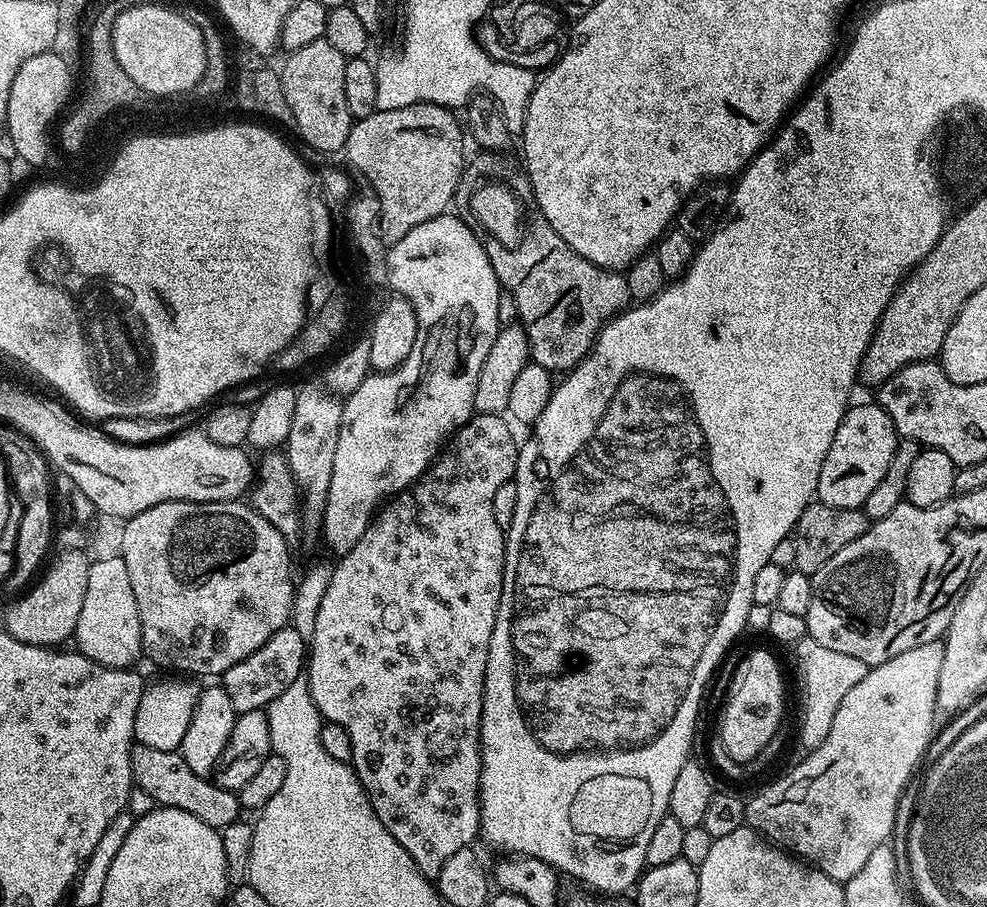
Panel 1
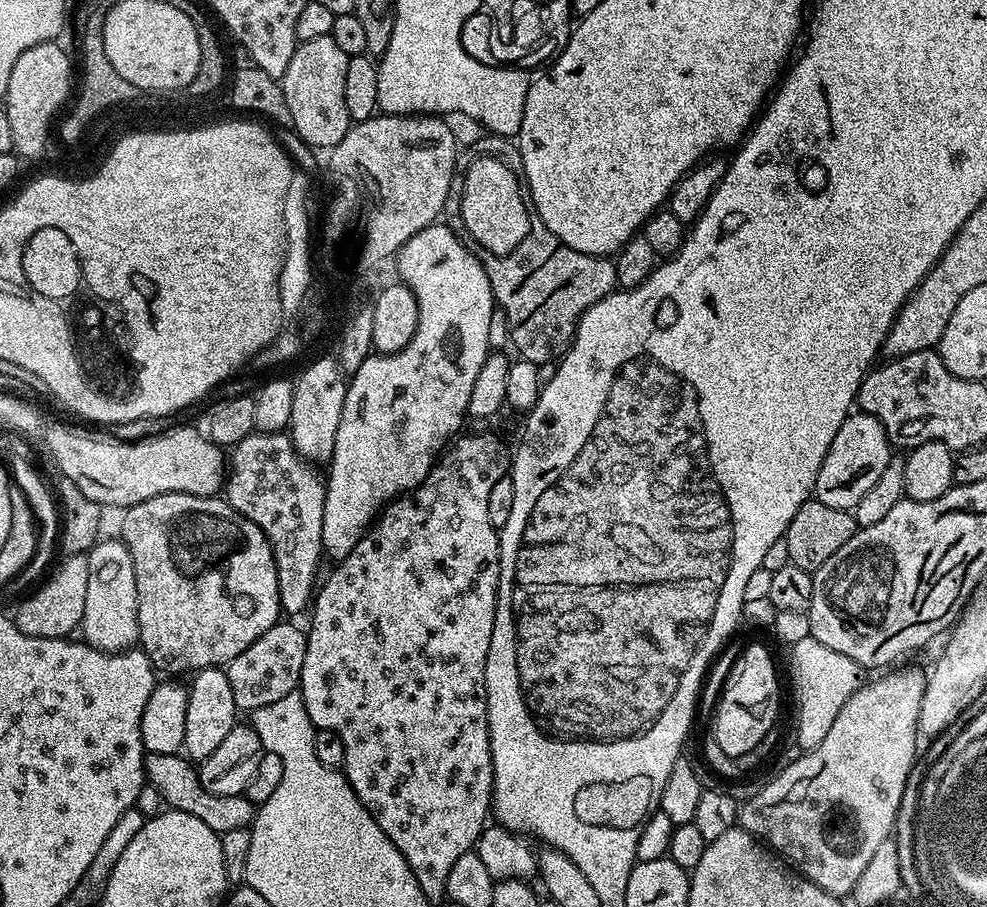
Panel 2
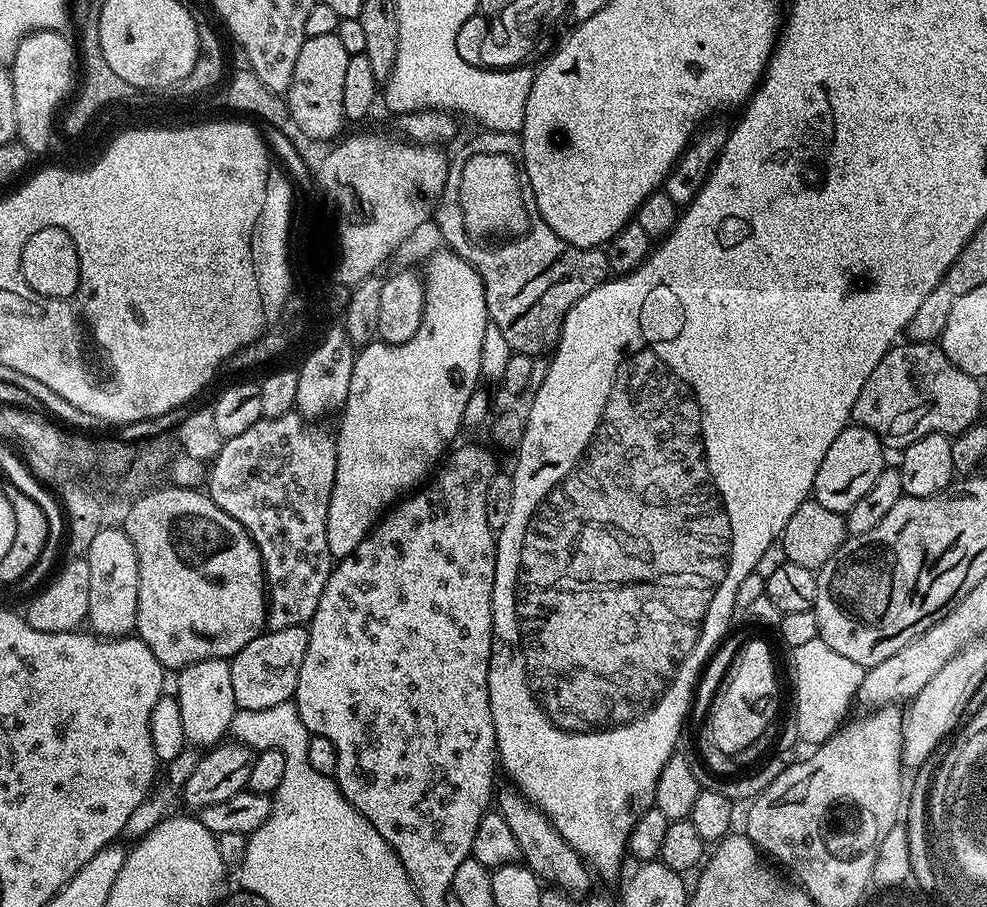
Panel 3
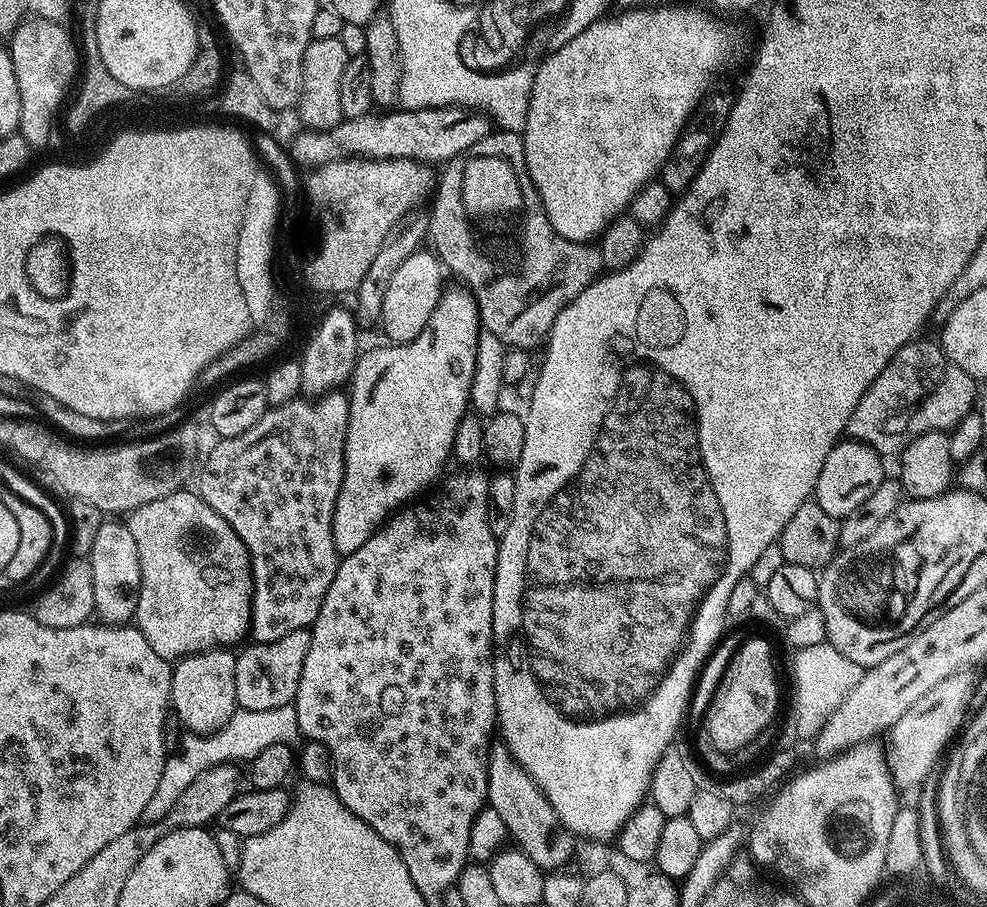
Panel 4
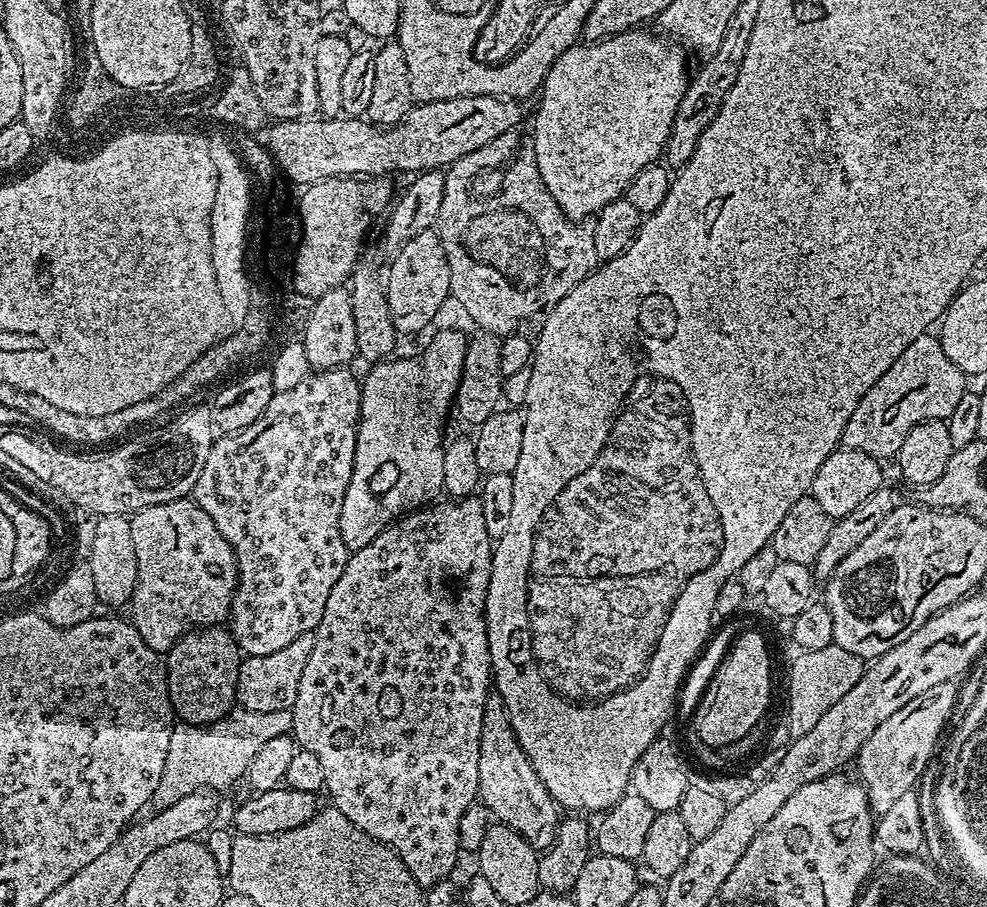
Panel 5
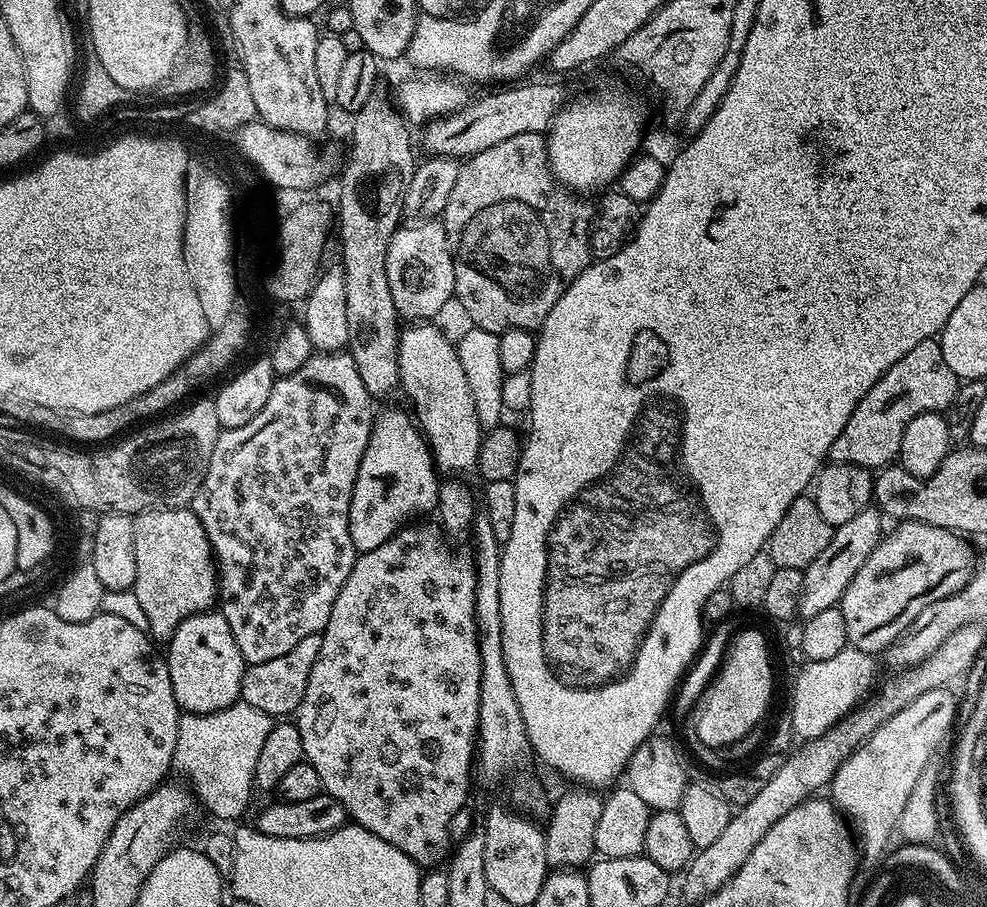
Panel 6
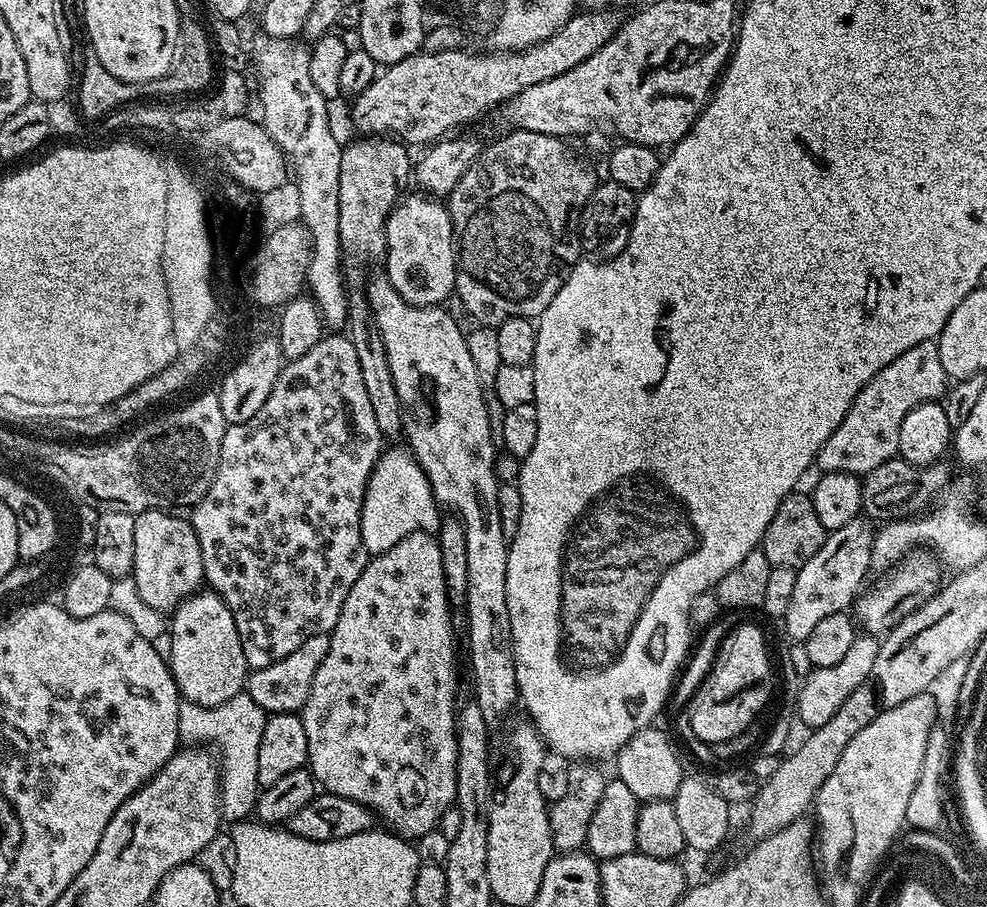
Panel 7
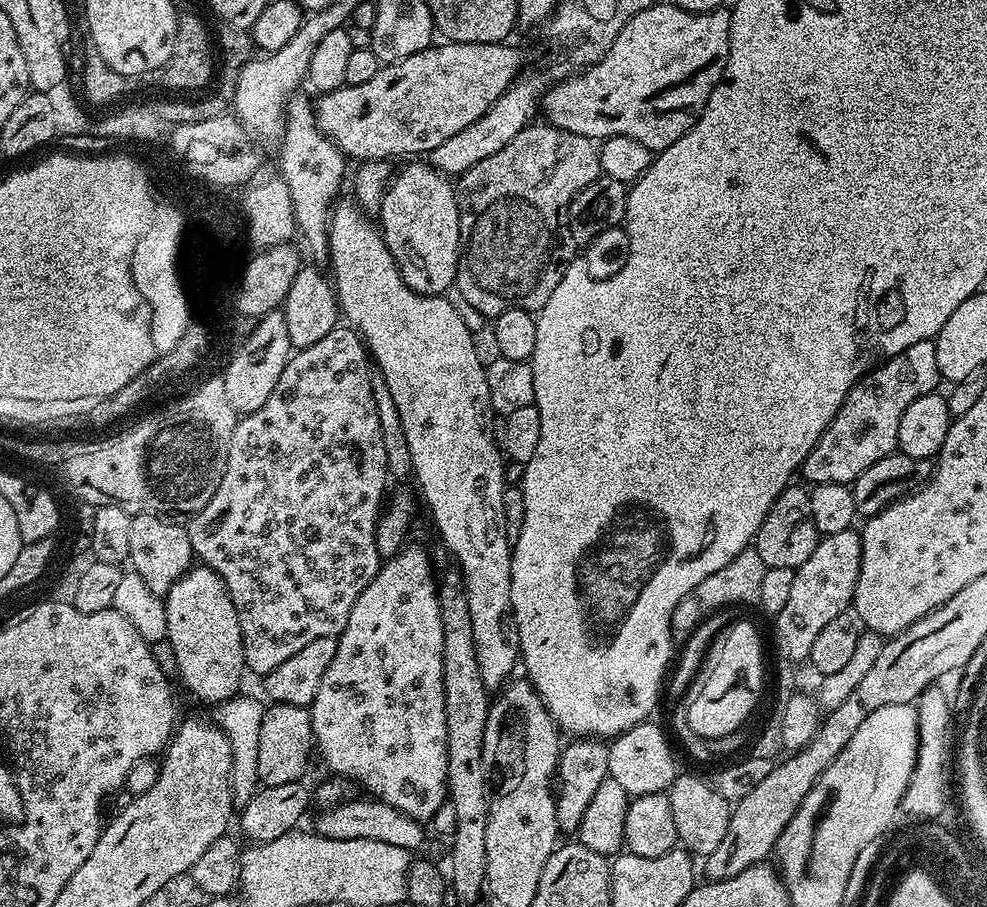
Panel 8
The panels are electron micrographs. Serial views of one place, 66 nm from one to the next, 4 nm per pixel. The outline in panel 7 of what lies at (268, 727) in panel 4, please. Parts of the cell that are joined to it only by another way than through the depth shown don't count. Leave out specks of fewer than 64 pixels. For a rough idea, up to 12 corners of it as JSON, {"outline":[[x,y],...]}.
{"outline":[[238,693],[222,706],[181,699],[188,746],[213,746],[221,817],[251,817],[268,716]]}

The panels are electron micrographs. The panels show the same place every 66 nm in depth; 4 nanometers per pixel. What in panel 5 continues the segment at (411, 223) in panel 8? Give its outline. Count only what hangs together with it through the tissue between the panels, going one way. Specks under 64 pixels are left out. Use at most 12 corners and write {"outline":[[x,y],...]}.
{"outline":[[429,230],[386,268],[390,322],[420,332],[449,303],[450,266]]}

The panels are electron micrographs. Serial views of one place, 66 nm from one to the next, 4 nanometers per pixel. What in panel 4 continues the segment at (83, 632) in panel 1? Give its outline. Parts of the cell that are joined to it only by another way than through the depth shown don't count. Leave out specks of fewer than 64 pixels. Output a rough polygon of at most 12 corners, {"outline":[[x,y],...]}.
{"outline":[[108,518],[86,557],[95,615],[124,626],[140,593],[138,546]]}

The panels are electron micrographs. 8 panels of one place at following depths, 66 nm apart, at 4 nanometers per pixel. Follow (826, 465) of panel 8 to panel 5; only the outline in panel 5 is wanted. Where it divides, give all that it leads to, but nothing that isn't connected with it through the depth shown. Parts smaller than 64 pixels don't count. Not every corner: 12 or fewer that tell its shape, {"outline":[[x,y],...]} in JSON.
{"outline":[[914,338],[862,394],[840,444],[891,461],[948,421],[964,372]]}

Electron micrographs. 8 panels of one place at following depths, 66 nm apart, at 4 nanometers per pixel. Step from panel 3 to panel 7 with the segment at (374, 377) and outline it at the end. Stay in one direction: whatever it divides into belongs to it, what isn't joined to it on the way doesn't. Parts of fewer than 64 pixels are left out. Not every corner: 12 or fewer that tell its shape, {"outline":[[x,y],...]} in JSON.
{"outline":[[407,447],[381,451],[362,502],[372,556],[442,521]]}

